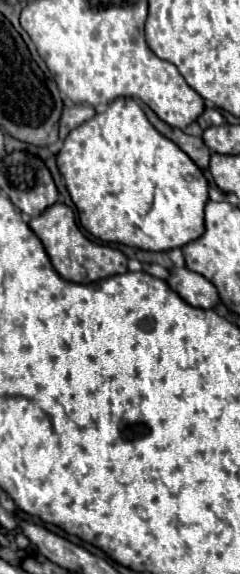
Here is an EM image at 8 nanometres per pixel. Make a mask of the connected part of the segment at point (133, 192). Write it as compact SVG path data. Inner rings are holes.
M131 98L113 100L105 112L95 114L95 118L71 130L57 154L57 166L77 206L81 226L103 242L119 242L141 250L163 252L181 248L205 232L203 208L209 200L209 190L203 170L177 144L159 134L141 106Z

